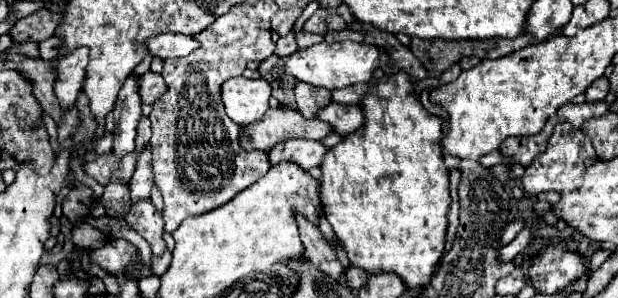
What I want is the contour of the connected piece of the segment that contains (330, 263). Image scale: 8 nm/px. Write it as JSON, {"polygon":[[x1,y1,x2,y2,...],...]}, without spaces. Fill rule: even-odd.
{"polygon":[[296,213,296,221,300,227,304,255,310,257,312,265,316,265,324,273,328,273,332,279,340,281,344,275,344,267,340,265,340,261,336,257,336,249,328,245,328,241,320,233,320,229,314,223,310,223,302,213]]}

